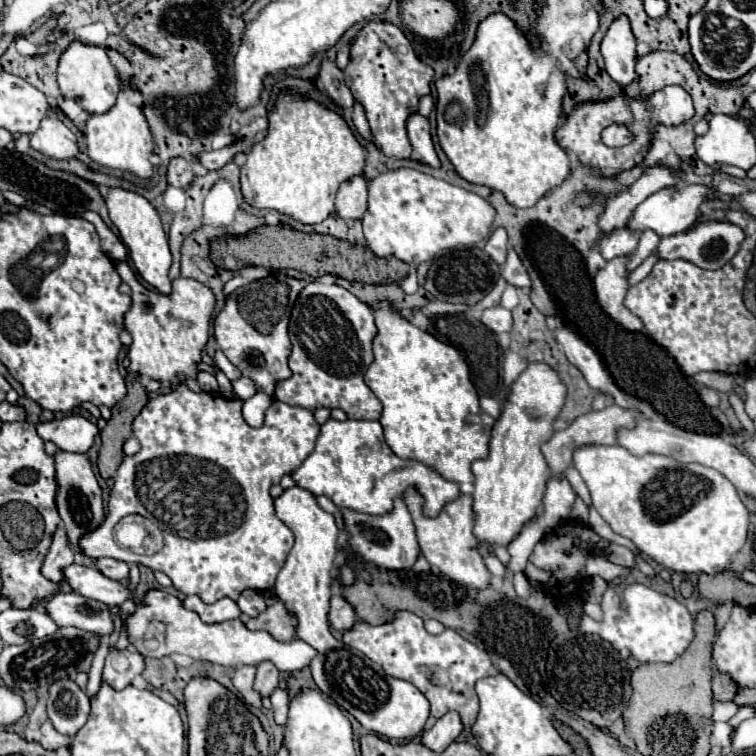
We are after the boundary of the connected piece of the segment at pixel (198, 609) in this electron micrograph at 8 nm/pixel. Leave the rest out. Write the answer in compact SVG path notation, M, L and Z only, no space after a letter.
M192 595L192 597L184 597L182 605L186 609L198 613L204 623L222 623L222 621L230 621L230 619L240 617L238 605L228 597L224 597L224 599L220 599L220 601L212 603L212 605L206 605L206 603L202 603L202 599Z

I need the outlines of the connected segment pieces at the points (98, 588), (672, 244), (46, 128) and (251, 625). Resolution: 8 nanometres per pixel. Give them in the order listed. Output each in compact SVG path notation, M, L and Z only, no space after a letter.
M72 563L70 567L64 569L64 575L68 577L70 587L88 599L96 599L106 605L120 605L126 599L132 599L136 605L142 603L142 597L126 589L122 583L106 579L96 567Z
M702 221L688 233L678 233L672 237L664 237L658 247L652 251L658 259L684 259L696 263L702 269L720 269L726 265L734 253L738 251L740 243L744 241L744 231L732 223L718 223L718 221Z
M50 113L40 129L30 137L32 149L40 151L46 157L52 159L74 159L78 157L78 145L76 135L54 115Z
M274 601L274 605L270 605L262 615L246 621L248 629L264 629L278 641L294 639L296 625L296 617L288 611L288 607L282 601Z

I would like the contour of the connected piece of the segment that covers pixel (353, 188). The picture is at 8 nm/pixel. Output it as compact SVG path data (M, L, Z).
M362 175L348 179L336 193L334 215L340 219L360 219L366 211L368 183Z

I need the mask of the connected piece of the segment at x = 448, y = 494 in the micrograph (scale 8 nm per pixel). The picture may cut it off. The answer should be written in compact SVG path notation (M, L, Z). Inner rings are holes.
M328 419L322 425L320 437L312 455L292 473L292 479L314 495L326 495L340 509L352 509L366 515L386 515L392 511L392 503L404 497L406 489L412 487L424 499L424 515L436 517L446 503L460 497L456 483L442 479L430 467L420 461L406 461L396 457L384 441L382 425L378 421L336 421ZM362 451L368 451L364 455Z

